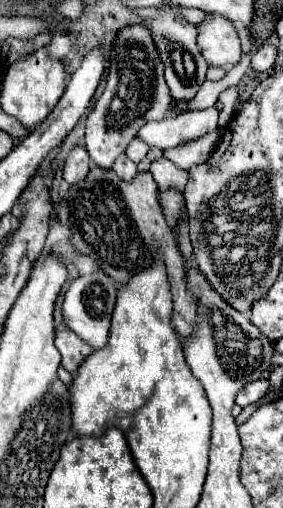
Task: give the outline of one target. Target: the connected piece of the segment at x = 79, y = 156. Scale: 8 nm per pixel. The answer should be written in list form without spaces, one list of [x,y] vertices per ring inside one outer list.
[[[75,146],[63,166],[63,180],[69,184],[75,184],[79,180],[83,180],[87,176],[87,170],[91,168],[91,160],[89,154],[85,150],[85,146]]]

